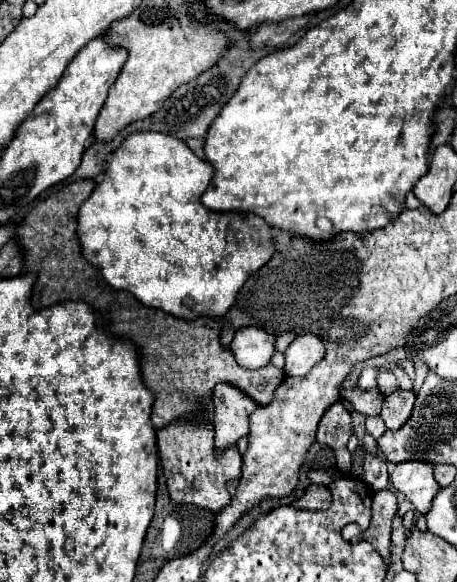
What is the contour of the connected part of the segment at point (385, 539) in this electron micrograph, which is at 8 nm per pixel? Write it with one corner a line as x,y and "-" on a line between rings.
388,489
375,491
371,506
373,506
373,518
371,518
371,526
365,532
365,540
369,540
375,546
375,550
381,554
381,558
389,566
391,564
389,536
391,536
392,522
398,510
395,496

